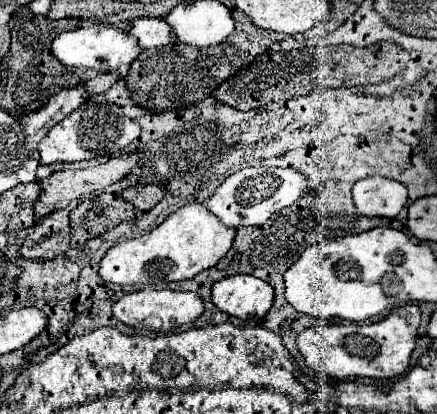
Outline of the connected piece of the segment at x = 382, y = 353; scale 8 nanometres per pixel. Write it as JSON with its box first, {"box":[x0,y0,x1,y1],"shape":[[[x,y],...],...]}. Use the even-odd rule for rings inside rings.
{"box":[297,303,419,379],"shape":[[[409,303],[393,309],[387,319],[371,325],[351,323],[309,327],[299,333],[297,347],[307,367],[316,373],[327,373],[335,379],[389,379],[407,371],[411,353],[415,349],[419,321],[419,307],[415,303]]]}

